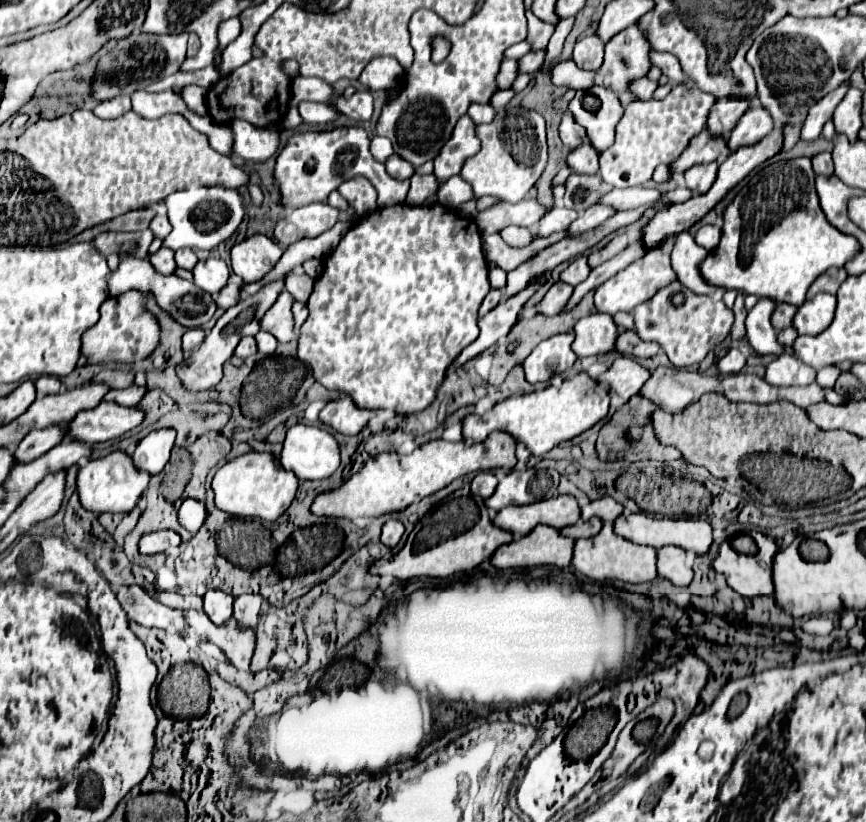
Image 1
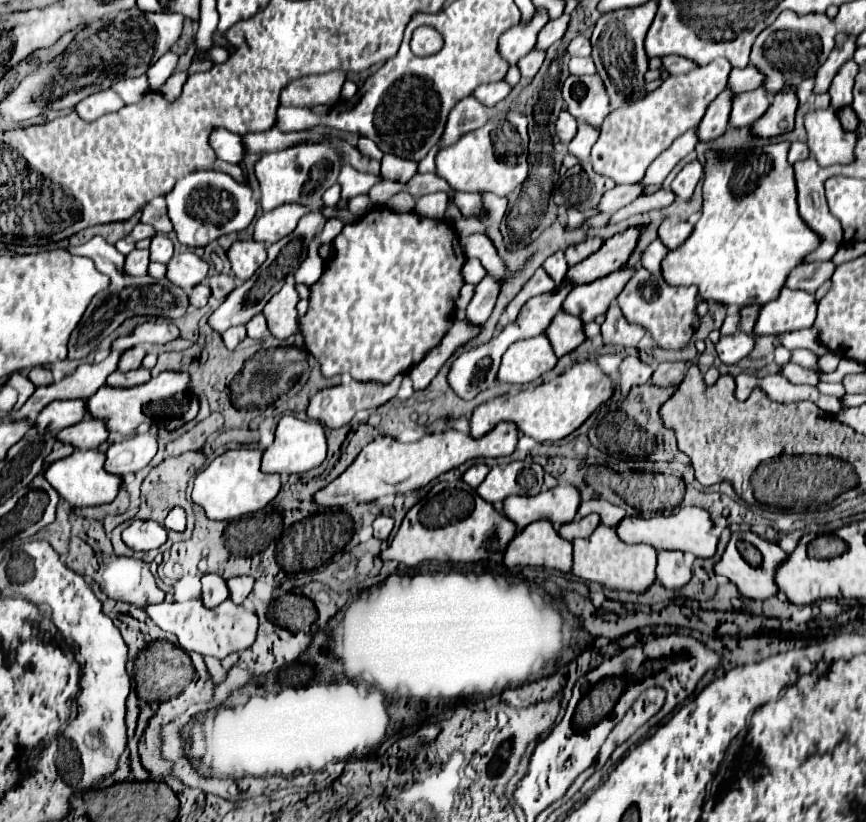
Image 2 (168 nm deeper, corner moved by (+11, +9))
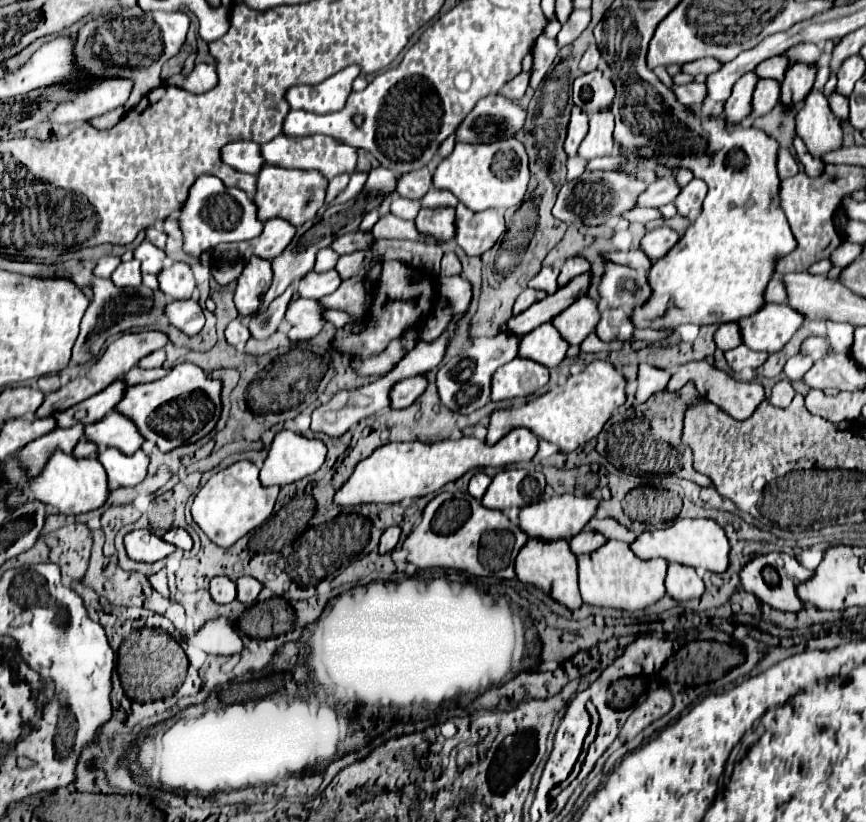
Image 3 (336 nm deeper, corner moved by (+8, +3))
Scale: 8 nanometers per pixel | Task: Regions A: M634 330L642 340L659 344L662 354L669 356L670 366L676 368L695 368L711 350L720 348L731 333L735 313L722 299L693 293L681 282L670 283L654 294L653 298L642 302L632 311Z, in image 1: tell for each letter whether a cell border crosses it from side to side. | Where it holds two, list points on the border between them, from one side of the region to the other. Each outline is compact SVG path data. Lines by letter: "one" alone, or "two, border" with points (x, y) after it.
A: one

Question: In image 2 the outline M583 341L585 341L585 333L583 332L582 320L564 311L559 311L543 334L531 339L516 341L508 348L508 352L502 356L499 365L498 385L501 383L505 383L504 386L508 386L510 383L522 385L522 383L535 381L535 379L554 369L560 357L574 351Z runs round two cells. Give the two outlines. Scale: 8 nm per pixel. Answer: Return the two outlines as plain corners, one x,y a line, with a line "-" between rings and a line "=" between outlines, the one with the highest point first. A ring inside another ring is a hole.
559,311
554,316
553,321
550,321
550,325
546,327
543,334
550,341
557,358
574,351
585,341
582,320
564,311
=
544,334
516,341
501,358
497,383
530,383
554,369
558,360

